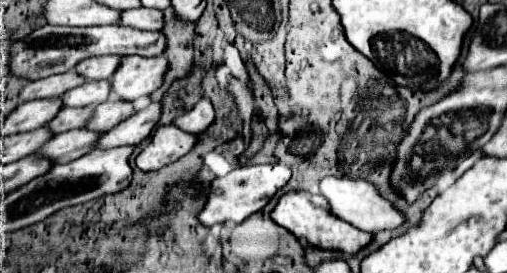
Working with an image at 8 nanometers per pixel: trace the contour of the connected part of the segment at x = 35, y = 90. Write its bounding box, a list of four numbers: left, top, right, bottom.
[21,70,85,102]

